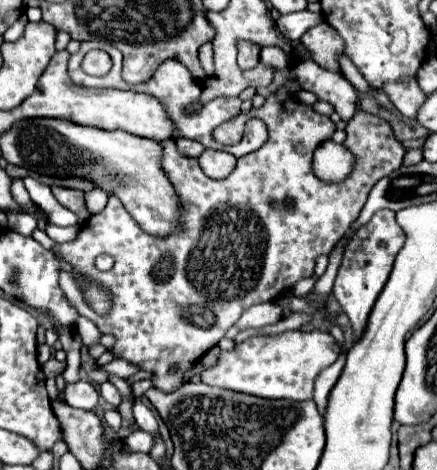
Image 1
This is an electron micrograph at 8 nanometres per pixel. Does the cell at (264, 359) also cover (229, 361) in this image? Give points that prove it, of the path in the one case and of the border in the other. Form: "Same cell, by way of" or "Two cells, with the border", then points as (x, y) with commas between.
Same cell, by way of (247, 370)

